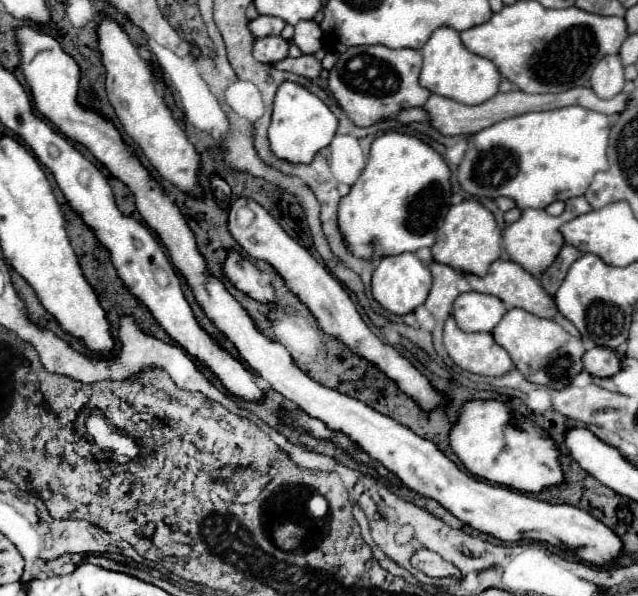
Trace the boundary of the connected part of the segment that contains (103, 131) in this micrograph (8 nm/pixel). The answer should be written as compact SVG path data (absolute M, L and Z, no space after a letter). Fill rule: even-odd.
M36 26L18 28L16 38L20 46L20 56L22 56L22 70L32 90L36 110L44 118L54 122L62 130L64 136L84 144L96 156L96 160L100 160L110 170L112 176L122 180L134 192L138 212L148 222L148 226L158 232L160 240L170 250L172 262L186 278L188 286L192 288L196 296L196 302L202 306L206 316L214 322L214 326L234 342L240 356L250 364L250 368L258 376L262 376L276 392L292 400L308 416L322 420L330 430L338 430L350 436L362 450L368 452L370 458L378 460L404 486L412 488L414 492L426 498L440 502L448 512L452 512L458 520L462 520L474 530L486 532L502 542L518 542L518 540L548 542L552 546L558 546L574 554L578 560L594 564L594 566L608 564L620 554L622 540L608 526L596 520L590 512L584 512L568 504L548 504L528 494L516 492L512 488L478 480L476 476L462 472L448 456L444 456L436 448L434 442L416 436L412 430L376 412L368 404L356 398L350 398L346 394L340 394L338 390L326 388L320 382L312 380L308 374L304 374L292 362L292 356L288 354L288 350L282 344L272 342L264 334L260 334L260 330L256 328L248 312L234 300L234 296L226 290L226 286L218 278L212 278L206 272L206 264L204 264L202 254L198 252L194 234L188 228L178 206L170 202L170 198L164 194L160 184L150 178L148 170L122 142L112 122L104 120L100 114L92 110L82 108L76 102L80 68L74 62L74 58L62 50L60 42L54 36L42 32Z

